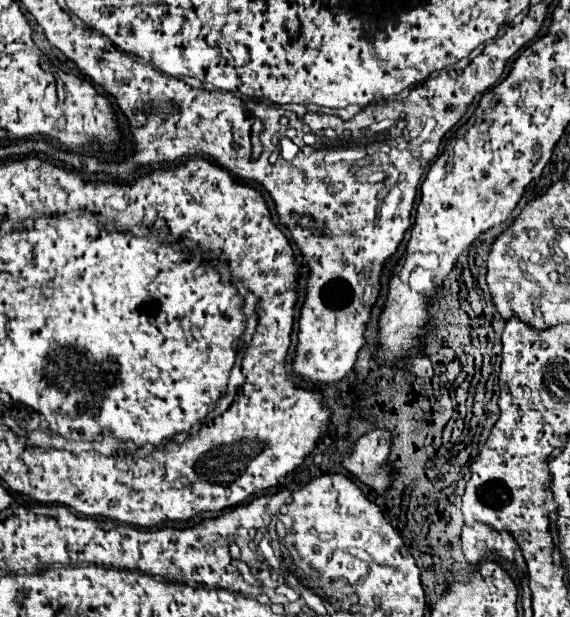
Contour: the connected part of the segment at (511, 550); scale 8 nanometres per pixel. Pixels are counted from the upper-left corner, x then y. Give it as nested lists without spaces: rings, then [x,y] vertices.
[[[475,522],[473,526],[463,526],[461,542],[463,542],[465,558],[469,560],[471,566],[477,566],[479,560],[491,556],[491,552],[497,552],[499,556],[509,558],[509,562],[515,566],[515,570],[525,572],[523,556],[519,554],[519,558],[517,558],[519,546],[515,544],[515,538],[511,538],[511,532],[507,532],[507,530],[497,532],[489,524]]]

